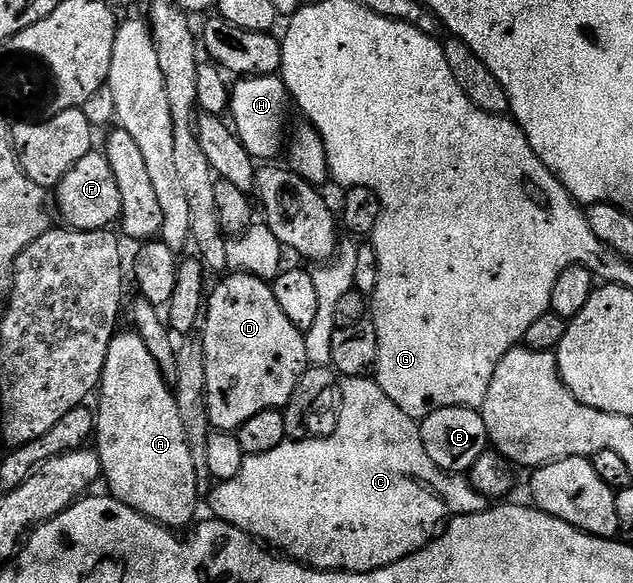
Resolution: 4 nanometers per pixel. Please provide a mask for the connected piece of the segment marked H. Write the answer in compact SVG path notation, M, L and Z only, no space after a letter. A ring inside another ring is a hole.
M281 75L248 76L237 81L234 93L230 96L230 116L240 142L248 150L248 154L258 162L270 162L278 151L284 148L286 128L286 104L288 93L286 83ZM282 131L283 136L282 136ZM282 148L282 149L281 149Z

